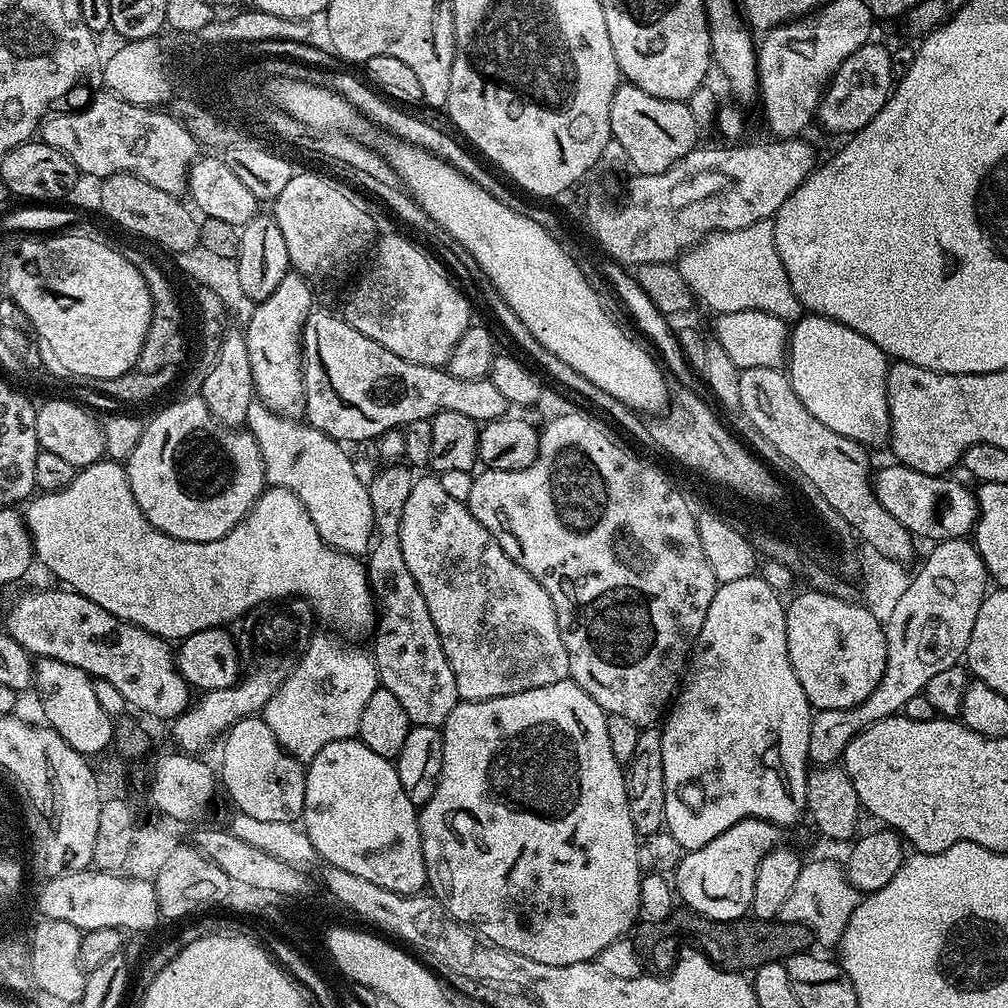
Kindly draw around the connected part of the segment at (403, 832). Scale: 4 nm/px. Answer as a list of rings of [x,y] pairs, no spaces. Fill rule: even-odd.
[[[358,738],[335,740],[307,761],[302,827],[328,864],[374,882],[400,896],[425,891],[428,883],[418,808],[406,798],[395,763],[374,754]]]

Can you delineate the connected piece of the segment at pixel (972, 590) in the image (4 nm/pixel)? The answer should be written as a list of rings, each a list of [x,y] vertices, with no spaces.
[[[961,538],[935,543],[921,564],[920,570],[911,577],[892,614],[884,622],[887,638],[886,668],[883,670],[882,681],[878,682],[873,694],[852,708],[821,708],[813,713],[807,747],[808,758],[813,765],[837,763],[843,757],[845,746],[862,729],[869,728],[884,717],[897,715],[903,711],[906,702],[921,695],[930,679],[934,678],[939,671],[955,667],[965,657],[978,607],[988,590],[986,582],[989,583],[990,577],[985,563],[982,562],[975,543],[971,539]]]

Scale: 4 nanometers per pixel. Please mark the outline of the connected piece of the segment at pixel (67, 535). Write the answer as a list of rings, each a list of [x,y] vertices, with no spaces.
[[[107,458],[79,469],[76,477],[66,487],[44,490],[33,495],[27,501],[26,507],[28,507],[28,512],[23,513],[23,518],[25,524],[28,525],[28,533],[32,536],[32,551],[38,564],[41,564],[50,575],[57,576],[61,580],[57,580],[61,585],[90,598],[90,602],[98,602],[98,606],[102,606],[102,610],[110,610],[110,614],[114,614],[131,624],[137,624],[140,628],[145,628],[147,632],[152,632],[155,636],[160,636],[169,642],[182,641],[190,634],[198,634],[198,630],[231,625],[231,620],[236,620],[239,616],[244,615],[247,617],[253,610],[259,609],[269,602],[283,601],[280,600],[283,596],[305,596],[312,603],[313,610],[326,623],[333,624],[337,628],[337,630],[335,629],[337,633],[349,632],[352,636],[364,636],[368,632],[369,635],[376,623],[378,609],[374,603],[372,587],[368,585],[367,567],[357,557],[339,552],[336,548],[329,546],[318,534],[314,522],[310,522],[310,514],[306,514],[306,506],[302,506],[300,499],[285,488],[265,487],[264,493],[256,499],[254,506],[242,518],[242,522],[238,522],[238,526],[234,526],[234,530],[230,530],[230,534],[226,534],[214,542],[176,540],[172,536],[167,536],[162,530],[155,528],[142,514],[138,502],[134,502],[134,494],[130,490],[125,465]]]

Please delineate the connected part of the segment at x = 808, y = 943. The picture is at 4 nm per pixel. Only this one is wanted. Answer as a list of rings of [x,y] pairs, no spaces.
[[[691,910],[673,911],[664,919],[663,927],[668,928],[672,936],[681,936],[684,942],[691,941],[705,956],[721,968],[729,972],[747,973],[749,970],[761,968],[763,964],[786,962],[794,954],[807,952],[813,947],[812,931],[801,924],[787,924],[779,918],[775,920],[758,920],[741,918],[739,920],[708,920],[705,916],[697,916]]]

